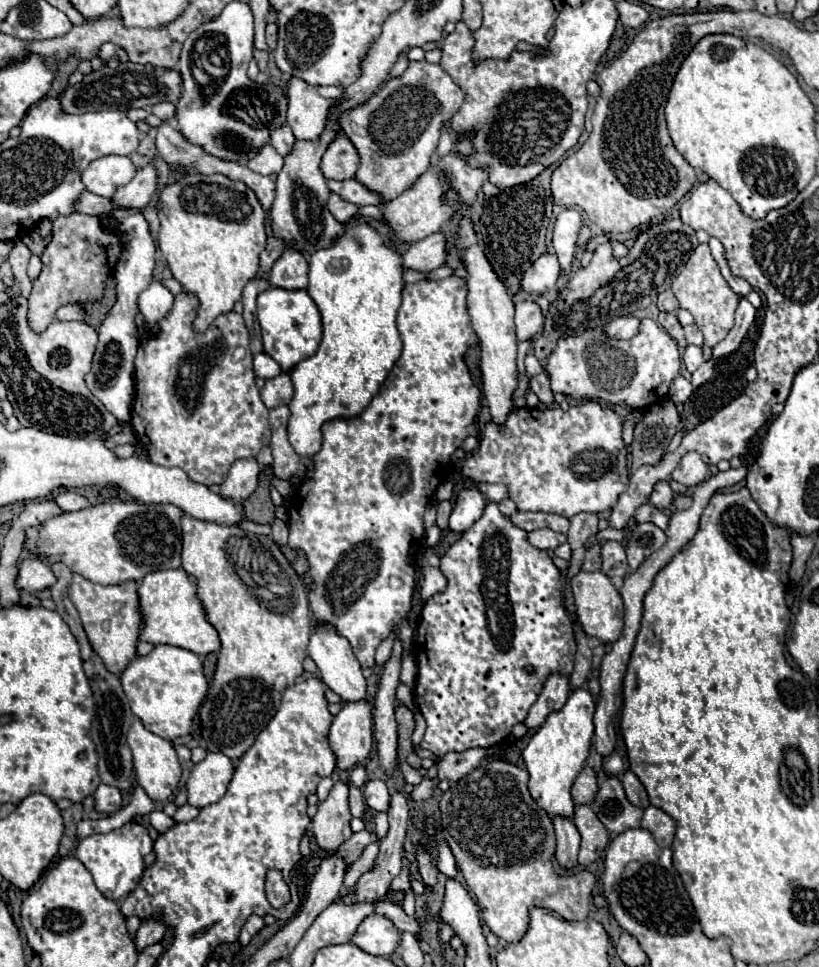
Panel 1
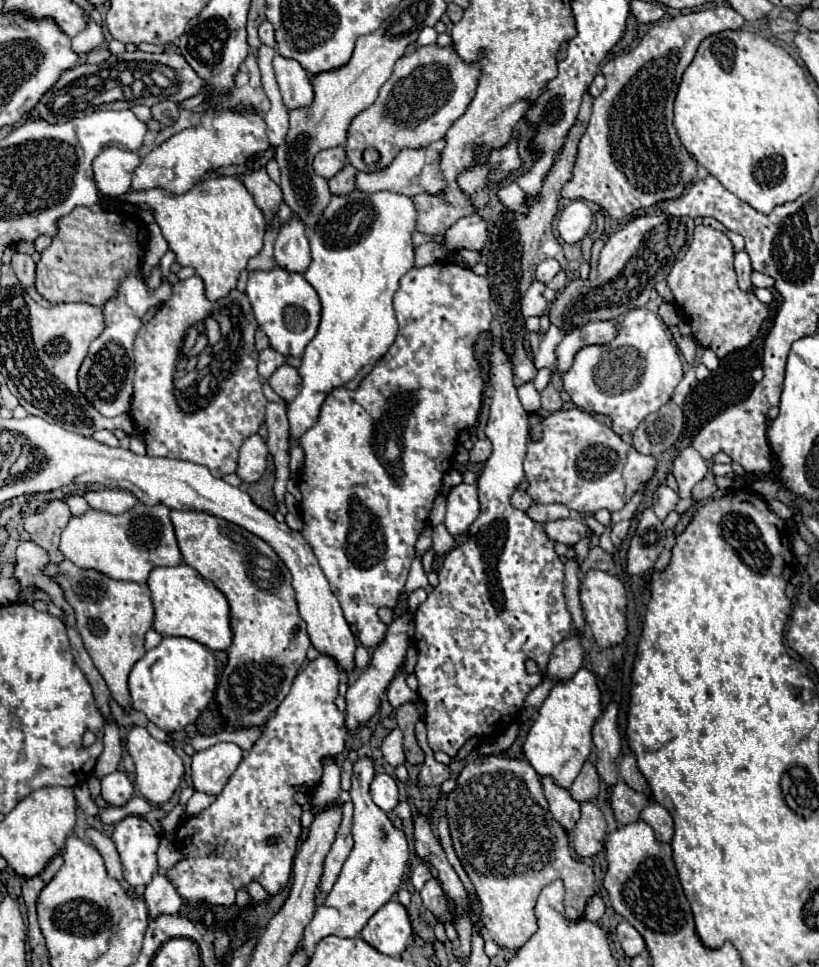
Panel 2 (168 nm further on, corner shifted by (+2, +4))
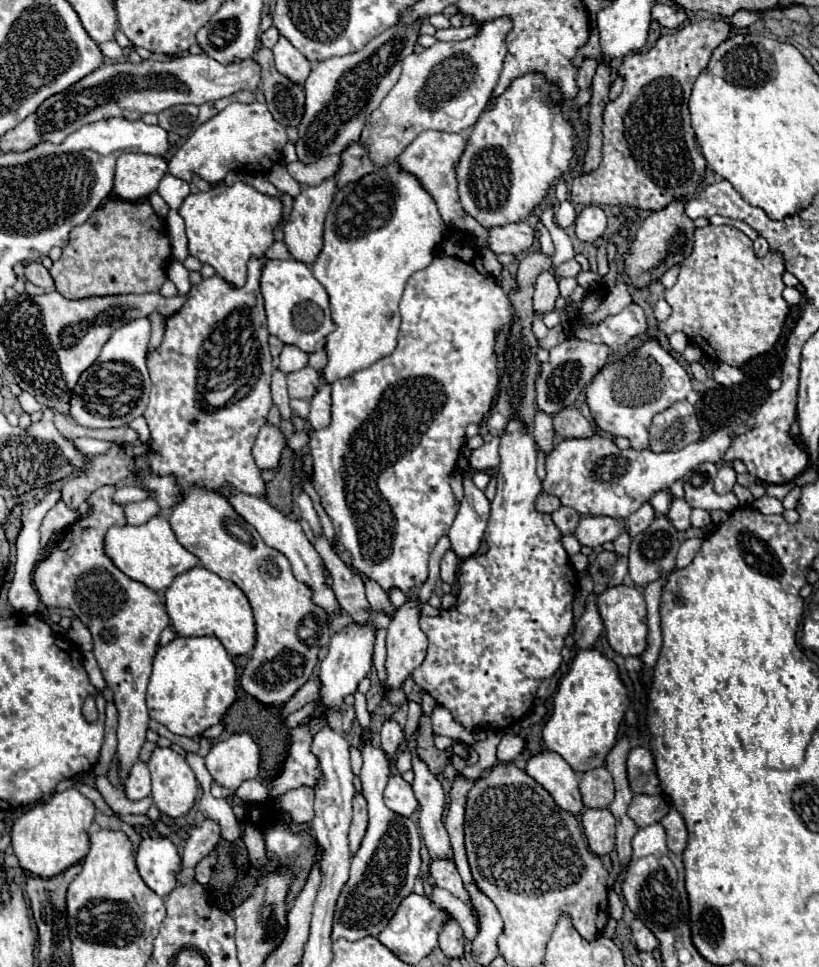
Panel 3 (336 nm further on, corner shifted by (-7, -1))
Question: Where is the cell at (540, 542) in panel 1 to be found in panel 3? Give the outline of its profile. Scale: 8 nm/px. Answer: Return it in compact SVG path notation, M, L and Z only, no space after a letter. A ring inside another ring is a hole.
M581 517L579 527L575 529L575 537L581 545L601 547L605 541L615 541L621 531L625 531L625 519L611 517Z

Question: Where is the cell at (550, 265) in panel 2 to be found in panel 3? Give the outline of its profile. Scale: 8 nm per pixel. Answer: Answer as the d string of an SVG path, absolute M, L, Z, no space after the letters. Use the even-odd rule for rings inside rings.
M571 259L571 261L561 263L561 265L553 271L553 275L555 275L555 277L577 277L579 271L581 271L581 269L579 269L579 263L577 263L575 259Z

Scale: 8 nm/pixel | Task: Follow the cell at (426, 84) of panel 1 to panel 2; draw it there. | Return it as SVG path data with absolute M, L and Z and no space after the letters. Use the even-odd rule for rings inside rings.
M452 44L420 46L414 54L402 56L394 66L392 76L380 88L376 102L360 112L348 128L346 156L350 164L358 170L368 170L362 152L366 148L376 148L380 152L376 168L382 168L398 154L398 150L402 150L402 146L418 148L444 138L452 122L456 122L470 106L480 74L482 64L478 60L462 60Z

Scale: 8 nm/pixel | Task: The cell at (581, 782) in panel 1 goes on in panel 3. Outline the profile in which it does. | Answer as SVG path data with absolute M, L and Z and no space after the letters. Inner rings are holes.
M597 767L597 769L583 773L579 791L581 791L585 807L593 807L593 809L609 807L609 803L613 799L611 773L605 767Z

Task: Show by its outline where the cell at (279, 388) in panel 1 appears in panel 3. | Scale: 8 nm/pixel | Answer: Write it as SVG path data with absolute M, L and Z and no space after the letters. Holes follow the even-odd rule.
M303 367L287 375L291 399L311 399L319 387L319 373L313 367Z

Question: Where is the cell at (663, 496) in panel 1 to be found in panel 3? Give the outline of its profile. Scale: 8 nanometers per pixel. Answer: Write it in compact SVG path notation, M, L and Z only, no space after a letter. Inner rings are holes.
M673 499L667 519L671 521L671 525L673 525L677 531L685 531L685 529L691 525L691 523L689 523L689 513L691 513L691 507L687 505L685 499Z

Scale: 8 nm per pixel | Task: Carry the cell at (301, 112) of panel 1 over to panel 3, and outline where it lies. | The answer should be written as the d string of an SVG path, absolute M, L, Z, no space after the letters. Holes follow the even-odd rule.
M279 37L277 45L273 47L273 55L275 55L277 71L303 87L303 83L307 81L307 75L311 73L311 63L285 37Z

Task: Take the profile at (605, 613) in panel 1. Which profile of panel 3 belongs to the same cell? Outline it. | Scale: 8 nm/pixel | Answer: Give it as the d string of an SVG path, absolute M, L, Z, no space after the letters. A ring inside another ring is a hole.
M615 585L607 587L603 593L597 595L597 607L599 615L603 619L605 631L607 631L607 641L613 651L619 655L641 655L647 647L647 611L645 611L645 601L641 591L629 585Z

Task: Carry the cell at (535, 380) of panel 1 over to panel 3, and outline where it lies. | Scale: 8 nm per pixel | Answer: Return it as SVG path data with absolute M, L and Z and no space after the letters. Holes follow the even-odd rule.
M565 407L559 415L553 415L553 429L561 437L591 437L595 429L575 407Z

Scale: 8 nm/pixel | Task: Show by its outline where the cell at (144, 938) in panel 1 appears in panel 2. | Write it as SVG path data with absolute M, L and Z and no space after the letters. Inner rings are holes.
M160 870L144 888L144 898L150 906L150 918L156 918L158 914L176 914L184 904L182 896L178 894L170 878L164 874L164 870Z

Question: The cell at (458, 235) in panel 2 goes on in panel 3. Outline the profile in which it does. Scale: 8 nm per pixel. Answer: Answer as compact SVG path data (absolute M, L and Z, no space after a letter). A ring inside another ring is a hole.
M509 223L505 227L491 227L487 247L493 253L521 253L531 247L535 231L527 223Z

